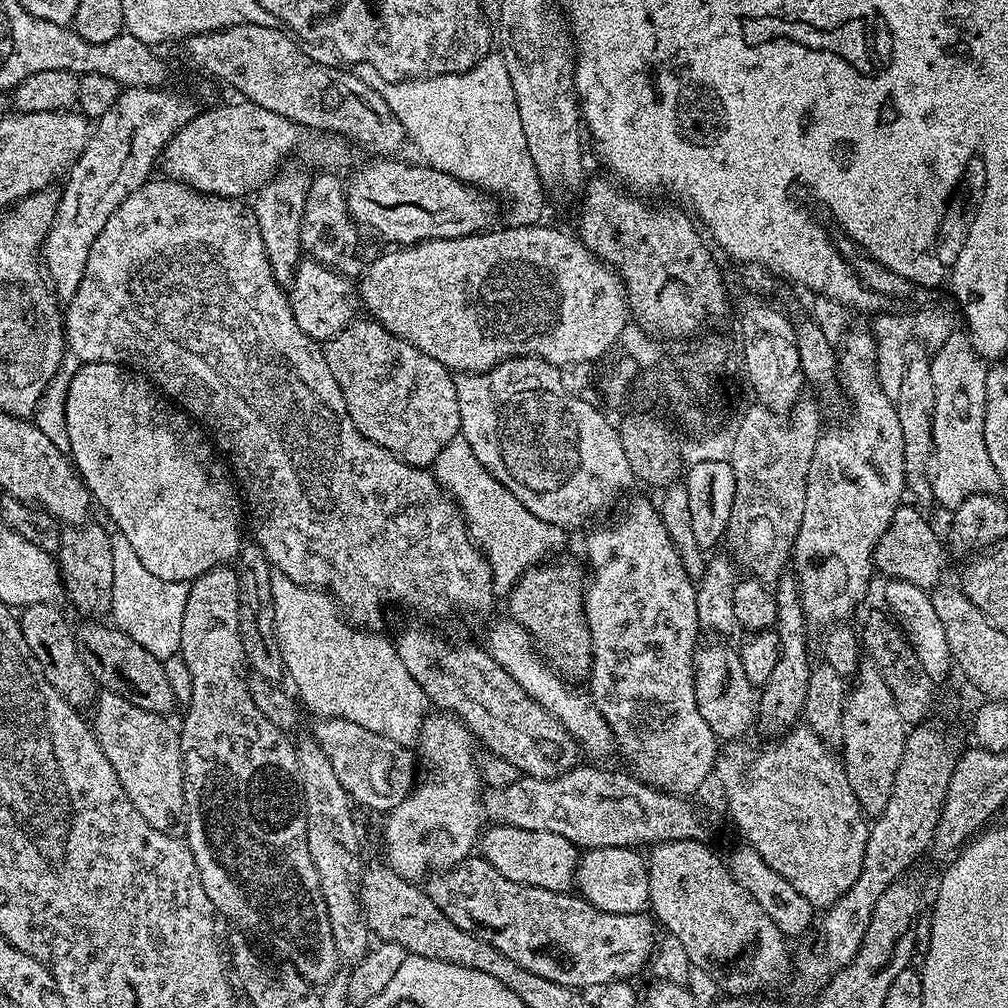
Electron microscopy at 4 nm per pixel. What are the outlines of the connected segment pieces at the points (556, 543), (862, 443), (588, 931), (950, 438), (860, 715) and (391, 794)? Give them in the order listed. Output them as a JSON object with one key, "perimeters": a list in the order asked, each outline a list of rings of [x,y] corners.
{"perimeters":[[[[454,439],[441,450],[434,463],[434,475],[464,515],[469,536],[476,541],[492,568],[492,587],[497,593],[511,592],[529,568],[547,561],[551,552],[563,546],[565,529],[542,522],[542,518],[534,518],[534,514],[530,514],[530,510],[526,510],[498,478],[488,473],[482,462],[478,462],[474,450],[464,439]]],[[[852,326],[844,333],[838,343],[838,355],[836,357],[836,370],[838,373],[838,388],[842,393],[848,395],[848,404],[852,407],[852,413],[848,416],[845,424],[836,424],[833,428],[825,427],[816,439],[814,446],[814,458],[810,458],[810,474],[806,478],[806,510],[802,510],[802,526],[798,526],[798,538],[792,547],[791,565],[794,569],[796,580],[800,583],[800,597],[804,613],[809,625],[820,627],[820,630],[827,630],[833,626],[843,625],[848,622],[855,610],[856,604],[864,600],[864,595],[868,592],[868,583],[874,577],[874,565],[872,562],[872,552],[876,548],[878,538],[886,534],[886,526],[890,526],[890,518],[902,507],[903,496],[906,496],[906,485],[904,482],[904,447],[902,446],[902,426],[898,423],[898,410],[893,397],[884,393],[884,388],[880,385],[880,380],[876,374],[876,346],[878,340],[867,327],[857,328]]],[[[469,858],[460,864],[455,864],[455,866],[450,869],[437,871],[427,883],[428,882],[429,884],[426,884],[426,891],[429,898],[435,902],[438,906],[438,910],[442,910],[442,914],[446,914],[446,918],[450,918],[450,922],[454,922],[454,926],[458,926],[462,931],[474,934],[479,940],[485,940],[498,950],[502,950],[502,954],[506,954],[506,958],[518,962],[527,972],[542,974],[542,978],[550,978],[550,982],[558,982],[567,988],[574,988],[577,990],[595,988],[596,990],[601,986],[608,985],[612,981],[631,981],[633,979],[632,976],[638,975],[639,972],[643,970],[644,966],[646,968],[649,961],[653,959],[653,955],[657,949],[658,935],[656,936],[656,928],[658,932],[658,924],[647,911],[632,914],[606,913],[592,904],[589,904],[580,894],[573,894],[571,891],[555,892],[554,890],[542,890],[538,886],[510,882],[510,878],[498,874],[498,870],[494,870],[494,866],[490,866],[490,862],[483,858]]],[[[957,330],[934,352],[930,363],[934,378],[934,422],[932,423],[932,500],[954,510],[970,494],[1000,492],[998,470],[986,454],[984,407],[986,406],[985,361],[974,350],[972,341]]],[[[861,663],[854,683],[856,685],[848,688],[848,698],[844,702],[840,743],[842,763],[846,782],[850,782],[850,790],[854,790],[854,798],[858,798],[864,815],[875,818],[886,810],[886,802],[890,802],[894,774],[898,770],[898,762],[902,762],[902,750],[906,746],[909,729],[902,714],[898,714],[898,702],[894,694],[890,694],[886,678],[882,678],[875,664]]],[[[324,718],[316,724],[312,735],[330,760],[338,782],[342,783],[349,797],[357,805],[360,803],[370,810],[386,814],[397,808],[415,787],[416,756],[407,745],[366,730],[348,719]]]]}

